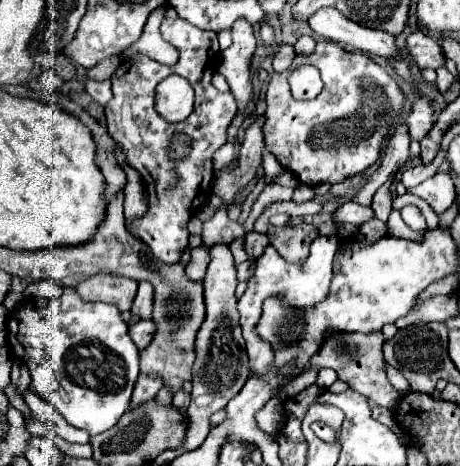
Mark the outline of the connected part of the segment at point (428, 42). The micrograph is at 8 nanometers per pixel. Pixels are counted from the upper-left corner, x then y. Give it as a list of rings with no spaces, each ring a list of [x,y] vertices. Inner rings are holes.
[[[414,31],[412,35],[408,35],[406,43],[408,43],[408,53],[410,53],[412,61],[420,69],[424,69],[424,67],[438,69],[440,65],[444,65],[442,49],[440,49],[440,45],[428,33]]]

